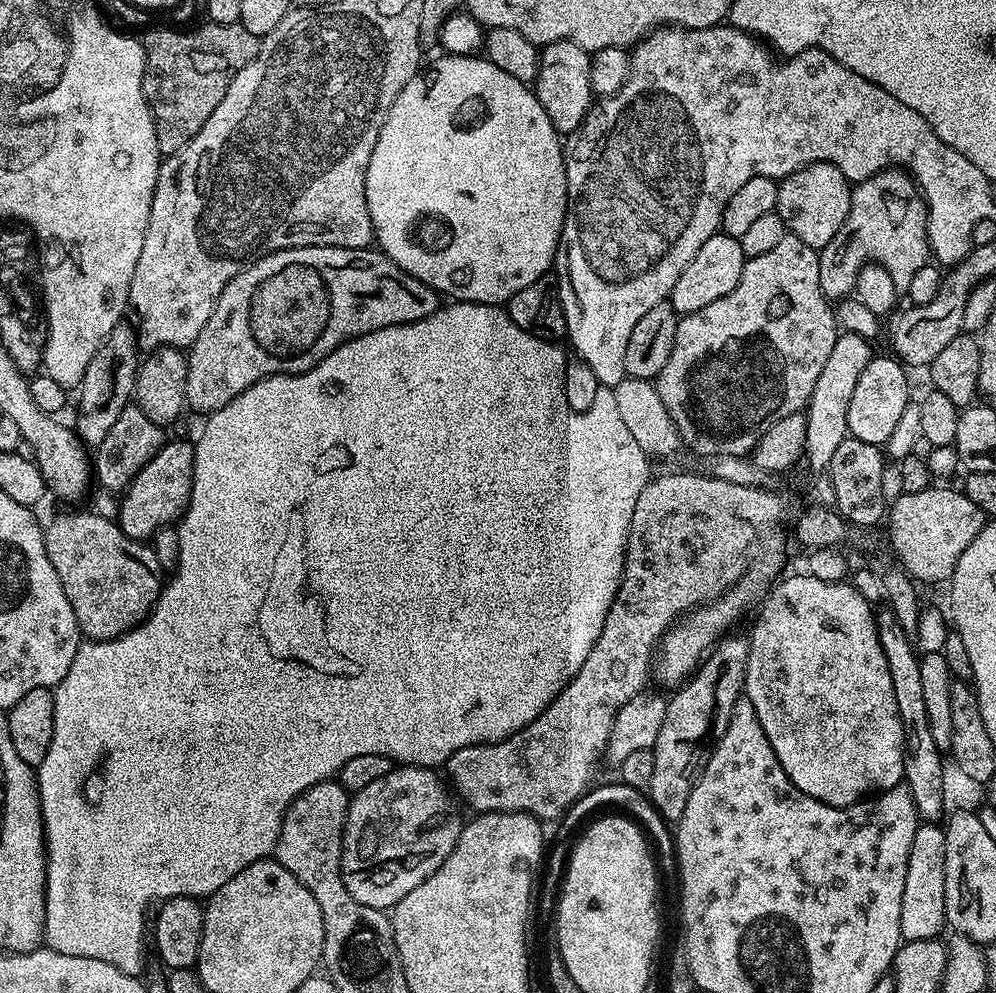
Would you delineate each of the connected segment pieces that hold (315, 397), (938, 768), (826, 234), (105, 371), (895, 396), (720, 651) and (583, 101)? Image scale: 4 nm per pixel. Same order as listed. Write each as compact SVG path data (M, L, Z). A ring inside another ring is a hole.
M448 302L445 308L444 305L437 307L434 314L413 324L395 324L393 328L355 336L354 339L338 345L329 356L322 358L310 370L291 376L267 376L265 380L254 382L252 386L242 390L242 394L226 402L226 406L205 419L208 421L204 424L204 433L201 434L200 441L197 439L194 444L196 457L192 497L176 528L178 562L169 575L173 576L169 580L167 577L152 611L136 627L112 640L85 639L81 642L74 654L74 662L70 662L70 670L66 670L66 678L62 678L52 694L54 738L50 738L50 750L46 750L46 758L42 758L40 767L35 769L36 789L40 792L40 809L44 819L44 940L47 947L67 956L98 958L102 962L110 962L110 966L124 969L126 974L140 976L140 927L148 916L148 907L152 903L155 905L168 900L171 896L212 896L222 886L226 886L226 882L230 882L234 874L246 870L246 866L271 857L275 853L276 839L280 837L288 807L310 786L319 784L322 780L333 779L340 768L350 762L350 758L358 758L358 754L382 754L404 766L439 769L447 765L454 753L466 746L493 744L495 740L507 740L520 732L527 724L534 722L534 718L538 718L542 710L546 710L549 702L560 695L570 678L578 674L582 662L586 662L586 654L594 650L594 642L598 642L598 634L602 634L610 602L614 600L614 594L620 585L630 518L634 518L634 502L638 502L638 494L642 494L650 479L650 456L638 446L637 439L622 422L611 387L599 388L594 404L585 412L575 412L567 405L566 394L563 393L566 357L564 358L560 347L559 343L534 338L534 334L522 330L522 326L515 324L503 307L495 304Z
M889 610L876 612L878 642L882 642L882 654L886 654L886 666L890 666L890 682L894 685L894 702L898 702L898 718L902 718L904 727L904 778L903 783L914 798L917 817L924 822L939 821L945 815L944 801L944 760L941 749L936 747L937 733L930 727L930 718L926 718L926 702L922 699L922 670L917 649L899 625L898 618Z
M808 164L797 172L791 172L779 181L778 202L776 212L782 218L785 229L791 235L802 238L806 246L814 249L825 248L842 230L846 218L850 214L850 198L853 185L833 164Z
M128 322L113 326L94 358L90 358L90 366L86 366L86 374L78 385L80 401L76 404L74 431L84 445L100 444L102 438L110 434L114 422L118 422L118 414L122 414L122 410L133 399L141 361L142 352L138 347L138 333L135 327Z
M873 355L871 362L862 370L862 374L858 374L854 394L850 394L848 411L848 435L851 439L887 445L902 410L906 410L906 406L910 403L908 376L904 373L905 365L899 359L889 356Z
M728 634L716 641L699 668L671 693L666 706L666 718L662 718L662 730L658 730L654 754L654 774L650 777L646 795L656 808L661 821L679 822L682 810L690 798L690 790L696 785L700 771L708 762L716 741L730 722L730 710L744 687L748 641L742 635Z
M559 40L540 48L540 65L534 81L534 91L542 110L561 134L572 132L584 120L594 103L590 86L590 62L592 57L582 46L569 40Z

